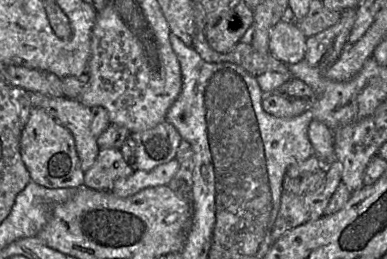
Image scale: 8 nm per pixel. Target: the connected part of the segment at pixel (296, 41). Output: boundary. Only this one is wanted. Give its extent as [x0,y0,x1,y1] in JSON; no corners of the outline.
[269,21,307,65]

